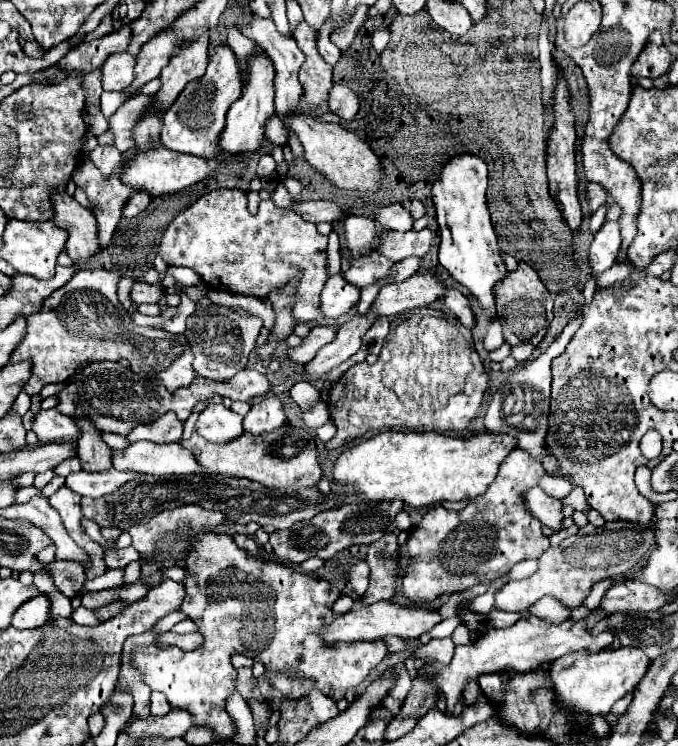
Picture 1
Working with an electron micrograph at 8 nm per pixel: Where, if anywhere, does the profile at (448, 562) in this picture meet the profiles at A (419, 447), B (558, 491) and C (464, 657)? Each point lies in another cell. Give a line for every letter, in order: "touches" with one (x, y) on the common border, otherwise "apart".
A: touches (495, 477)
B: touches (543, 477)
C: apart

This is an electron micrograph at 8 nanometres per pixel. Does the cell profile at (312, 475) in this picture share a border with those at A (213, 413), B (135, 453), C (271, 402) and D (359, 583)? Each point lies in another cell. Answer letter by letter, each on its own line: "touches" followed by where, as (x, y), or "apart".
A: touches (217, 442)
B: touches (194, 457)
C: touches (264, 432)
D: apart

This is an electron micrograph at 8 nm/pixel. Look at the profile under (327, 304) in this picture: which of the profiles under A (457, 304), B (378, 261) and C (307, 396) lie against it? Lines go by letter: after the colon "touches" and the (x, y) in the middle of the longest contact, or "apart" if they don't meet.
A: apart
B: touches (348, 282)
C: apart

